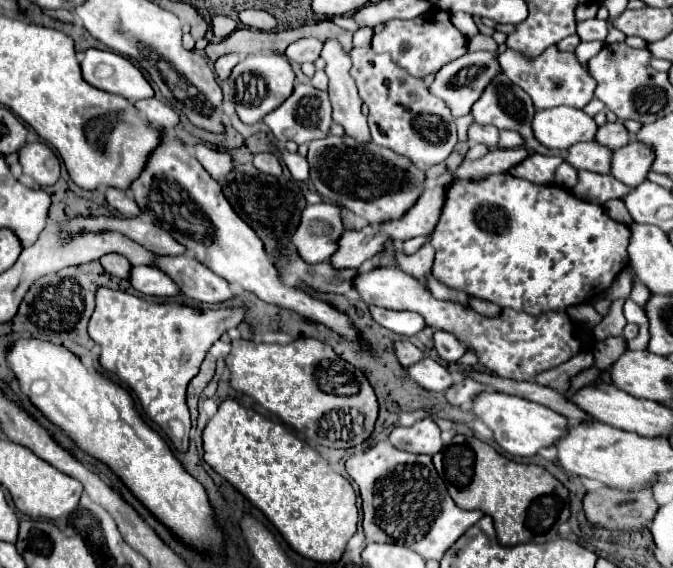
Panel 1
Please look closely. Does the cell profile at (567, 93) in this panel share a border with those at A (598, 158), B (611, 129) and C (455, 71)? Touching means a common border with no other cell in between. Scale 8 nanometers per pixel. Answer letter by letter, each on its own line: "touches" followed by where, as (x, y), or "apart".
A: apart
B: apart
C: touches (499, 61)

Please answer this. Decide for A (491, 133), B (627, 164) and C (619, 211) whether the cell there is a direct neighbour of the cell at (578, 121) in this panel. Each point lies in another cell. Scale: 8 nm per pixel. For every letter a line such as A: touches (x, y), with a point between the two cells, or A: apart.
A: apart
B: apart
C: apart

